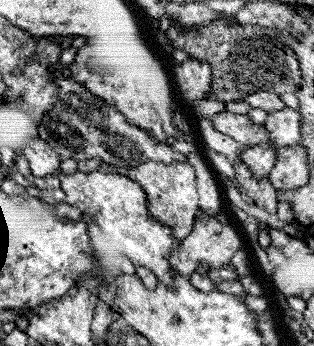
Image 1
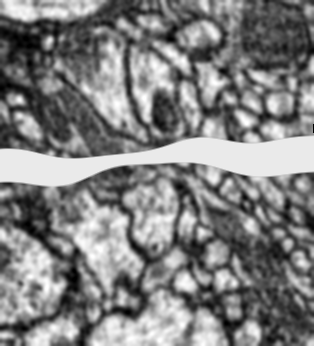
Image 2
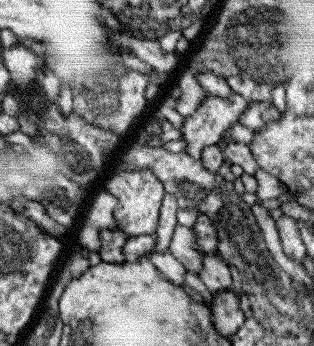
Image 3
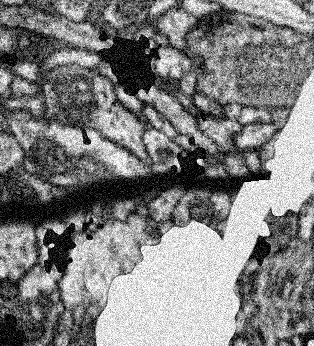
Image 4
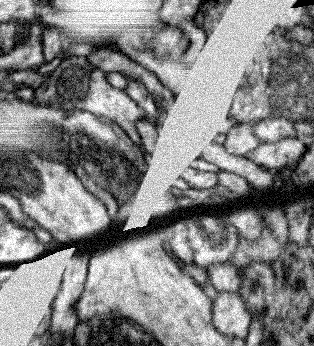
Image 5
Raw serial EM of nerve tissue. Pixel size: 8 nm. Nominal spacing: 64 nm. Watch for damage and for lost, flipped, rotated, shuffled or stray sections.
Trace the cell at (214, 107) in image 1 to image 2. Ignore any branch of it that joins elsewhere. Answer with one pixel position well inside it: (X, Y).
(210, 80)

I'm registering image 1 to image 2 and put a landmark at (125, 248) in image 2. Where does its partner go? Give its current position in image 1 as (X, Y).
(138, 218)

